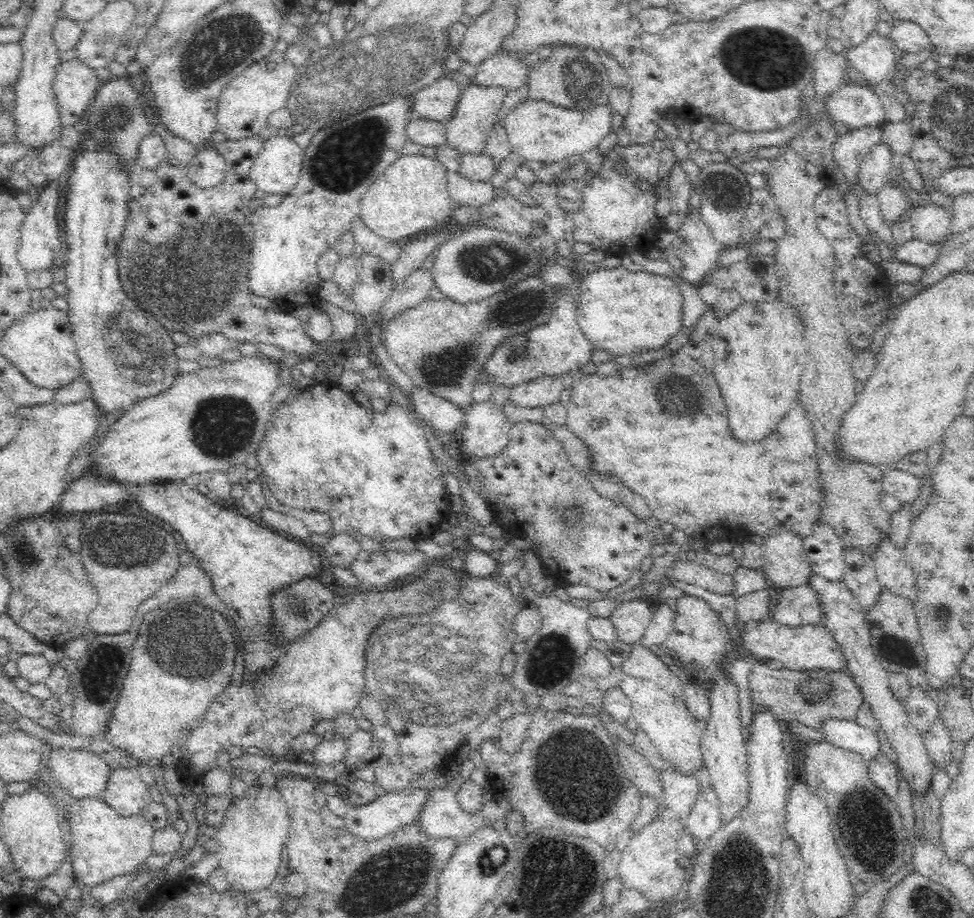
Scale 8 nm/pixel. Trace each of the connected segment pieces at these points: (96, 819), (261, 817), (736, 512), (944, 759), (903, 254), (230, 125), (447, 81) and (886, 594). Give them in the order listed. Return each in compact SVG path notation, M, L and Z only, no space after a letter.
M102 798L76 799L65 825L72 836L72 864L75 878L92 888L114 876L131 873L153 854L154 827L140 814L120 816Z
M255 785L249 788L247 795L241 800L235 800L225 812L224 820L216 831L212 833L216 843L216 853L219 858L219 868L224 871L226 880L233 890L250 894L256 889L270 887L277 877L278 870L283 866L281 860L284 843L289 837L289 814L286 801L278 789L258 788Z
M715 305L708 306L708 310L700 316L696 325L692 328L687 341L675 353L670 353L668 358L660 358L644 366L619 367L616 374L602 376L598 373L578 376L571 384L571 399L567 405L567 427L584 441L587 449L591 450L591 467L593 472L601 478L613 478L623 486L631 489L631 492L638 494L646 500L653 522L665 522L674 525L674 528L684 531L687 536L695 538L695 547L698 552L702 551L708 544L716 540L731 538L736 539L741 535L767 536L775 529L790 530L800 538L806 538L813 532L815 523L821 521L821 507L823 495L819 484L819 473L817 464L817 445L814 440L814 429L810 421L806 419L802 406L792 406L790 414L784 416L784 420L778 424L774 434L764 438L762 442L738 442L730 432L728 432L728 418L726 418L726 406L722 400L722 393L714 378L713 350L712 344L716 340L716 333L719 329L720 318L723 313Z
M941 717L930 724L930 728L923 736L923 743L925 744L927 753L933 764L946 769L952 760L952 743L954 739L944 724Z
M914 238L897 245L896 254L893 256L900 263L916 265L926 270L928 267L934 266L945 242L946 238L938 243L925 243Z
M274 51L268 58L264 58L251 64L239 75L231 78L225 86L220 96L215 102L217 130L226 135L228 140L240 140L242 138L258 135L262 129L269 127L268 118L272 112L287 107L287 100L290 96L291 88L296 80L297 68L290 63L282 52Z
M450 76L439 78L434 84L422 87L413 92L411 112L415 118L426 118L438 123L448 121L456 111L461 87Z
M883 588L876 604L864 610L864 615L870 625L871 649L878 662L889 672L904 673L911 686L919 684L924 690L931 690L926 679L926 655L912 602Z

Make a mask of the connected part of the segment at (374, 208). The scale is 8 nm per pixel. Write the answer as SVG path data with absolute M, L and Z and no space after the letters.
M401 154L362 195L359 218L378 236L400 244L426 228L451 225L456 205L448 190L448 172L437 157Z

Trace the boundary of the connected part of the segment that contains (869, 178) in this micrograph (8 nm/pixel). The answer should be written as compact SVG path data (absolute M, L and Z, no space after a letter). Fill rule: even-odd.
M885 142L876 144L860 161L858 178L870 196L876 194L889 180L892 166L897 157Z

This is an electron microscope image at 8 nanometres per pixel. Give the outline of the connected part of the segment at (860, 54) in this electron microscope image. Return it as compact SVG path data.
M876 31L866 42L843 53L849 68L862 75L861 83L866 86L888 79L900 54L891 39L882 38Z

